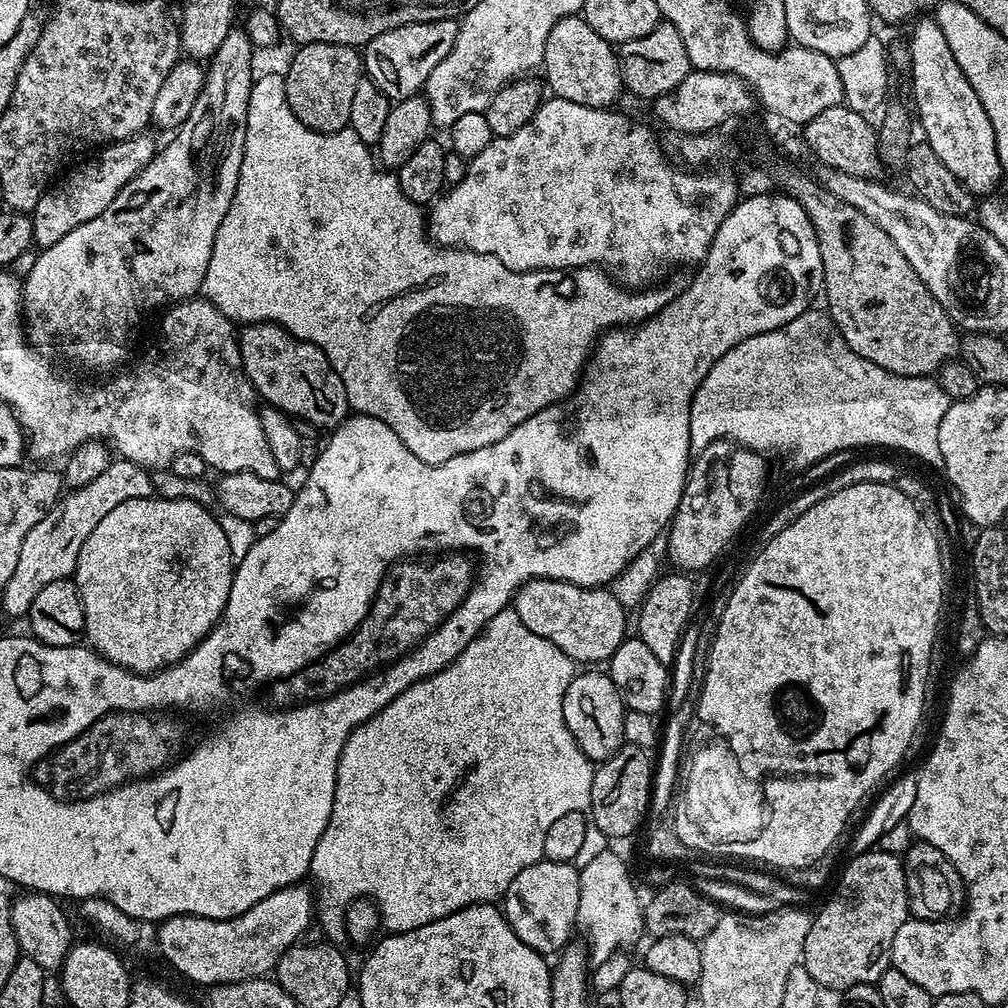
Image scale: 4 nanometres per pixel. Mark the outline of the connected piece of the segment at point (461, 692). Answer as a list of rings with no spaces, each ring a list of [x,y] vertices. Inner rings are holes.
[[[515,607],[503,608],[480,635],[475,636],[462,654],[440,672],[427,676],[424,680],[414,682],[398,698],[394,698],[378,714],[371,716],[365,724],[359,724],[346,738],[342,754],[338,758],[338,774],[334,786],[334,806],[330,810],[330,822],[314,846],[314,858],[310,869],[311,879],[316,879],[318,895],[314,908],[318,913],[318,924],[324,927],[325,937],[343,937],[344,909],[352,900],[364,897],[375,904],[379,912],[379,923],[389,933],[409,932],[418,926],[426,926],[443,916],[449,916],[468,904],[492,902],[503,897],[505,890],[526,870],[526,866],[536,864],[544,859],[546,834],[562,814],[571,812],[587,813],[592,807],[592,783],[596,768],[593,761],[578,746],[574,734],[564,721],[562,704],[556,704],[556,680],[544,680],[544,641],[538,638],[534,630],[528,630],[522,624],[522,618]]]

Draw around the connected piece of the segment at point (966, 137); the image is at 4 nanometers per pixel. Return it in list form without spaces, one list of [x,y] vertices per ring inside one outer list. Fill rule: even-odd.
[[[917,19],[911,25],[912,37],[906,43],[912,68],[912,96],[916,99],[914,112],[919,127],[920,124],[924,127],[928,145],[942,158],[946,170],[950,170],[973,196],[983,198],[987,192],[994,191],[1002,179],[996,131],[990,118],[986,118],[982,102],[978,102],[978,94],[974,94],[974,86],[970,86],[962,66],[958,66],[950,51],[946,34],[942,34],[936,19],[924,19]]]

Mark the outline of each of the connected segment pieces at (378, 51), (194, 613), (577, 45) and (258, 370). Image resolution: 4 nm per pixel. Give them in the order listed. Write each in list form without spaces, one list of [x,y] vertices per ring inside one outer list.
[[[451,19],[407,24],[380,34],[365,45],[362,54],[365,75],[373,80],[391,101],[417,95],[427,82],[430,72],[450,54],[457,40],[458,28],[459,23]]]
[[[151,495],[146,498],[130,498],[130,502],[122,502],[122,506],[114,506],[114,510],[110,510],[110,514],[106,514],[106,518],[102,518],[102,522],[98,522],[98,526],[94,526],[90,538],[86,538],[86,542],[82,542],[82,550],[78,554],[74,573],[76,589],[84,611],[84,636],[92,651],[98,653],[99,656],[105,656],[110,662],[114,662],[130,672],[151,674],[179,662],[187,652],[191,652],[210,634],[210,630],[220,621],[220,616],[228,604],[234,571],[230,545],[226,542],[226,534],[222,530],[219,519],[215,515],[212,517],[212,510],[211,507],[193,500],[161,500],[155,495]]]
[[[580,14],[562,18],[550,30],[544,47],[543,72],[552,87],[553,97],[578,102],[578,106],[611,109],[622,93],[617,49],[591,28]]]
[[[250,324],[243,331],[238,336],[242,371],[252,384],[257,397],[265,405],[280,408],[289,416],[310,422],[320,430],[335,429],[336,425],[348,419],[350,409],[346,398],[346,386],[342,386],[342,378],[338,378],[334,366],[330,366],[330,358],[326,358],[321,348],[305,340],[297,340],[278,324]]]

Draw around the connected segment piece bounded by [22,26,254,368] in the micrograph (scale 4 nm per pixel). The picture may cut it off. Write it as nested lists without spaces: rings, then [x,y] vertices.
[[[233,26],[230,34],[226,34],[226,39],[222,41],[222,46],[218,46],[218,50],[210,57],[210,63],[206,68],[206,79],[198,94],[198,102],[194,102],[194,110],[190,110],[186,122],[182,122],[182,126],[171,133],[172,141],[165,148],[163,145],[157,151],[156,157],[133,180],[126,182],[122,190],[118,190],[114,202],[110,202],[110,206],[106,206],[106,210],[102,210],[98,218],[82,222],[82,226],[70,230],[66,238],[61,238],[59,242],[54,242],[54,246],[39,253],[40,257],[33,262],[28,277],[23,277],[22,280],[22,320],[26,325],[28,343],[33,348],[37,350],[57,348],[66,359],[73,360],[84,368],[112,368],[115,364],[123,362],[124,355],[128,352],[128,335],[131,334],[132,327],[139,322],[143,312],[152,312],[155,308],[163,309],[165,306],[178,304],[182,300],[195,297],[200,292],[202,282],[206,278],[206,266],[210,266],[210,254],[214,250],[214,238],[218,234],[218,226],[222,226],[222,218],[226,218],[226,210],[230,210],[230,202],[238,186],[238,174],[246,142],[246,114],[250,106],[250,92],[254,79],[252,53],[254,47],[245,29]]]

